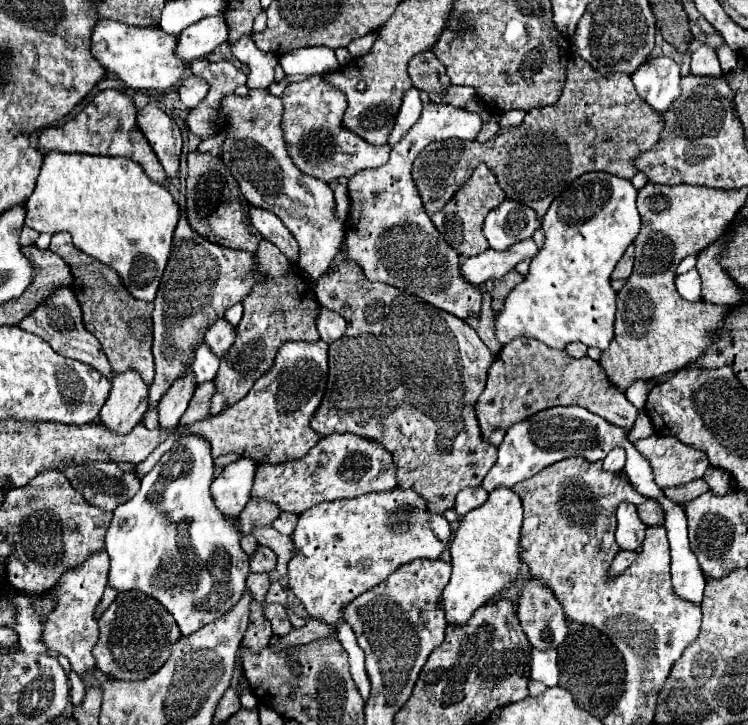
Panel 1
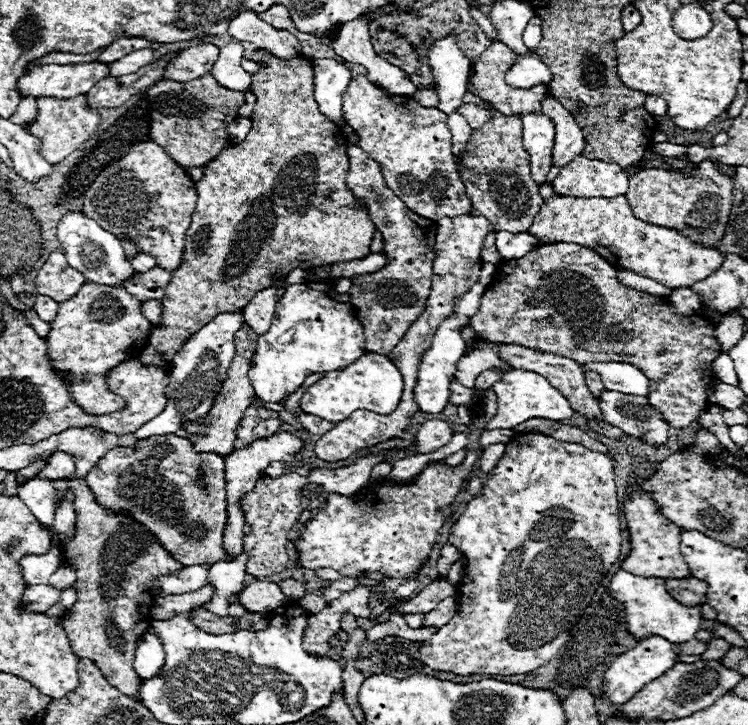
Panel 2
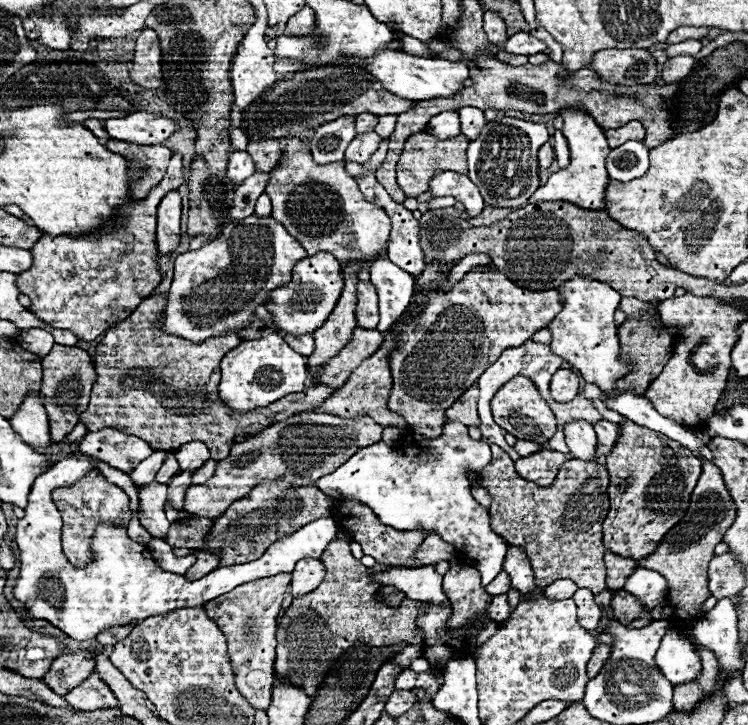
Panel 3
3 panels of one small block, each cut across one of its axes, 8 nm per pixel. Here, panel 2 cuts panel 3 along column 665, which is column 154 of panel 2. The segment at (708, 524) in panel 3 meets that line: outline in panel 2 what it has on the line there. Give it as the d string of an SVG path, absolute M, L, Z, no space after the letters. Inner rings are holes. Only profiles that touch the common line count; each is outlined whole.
M58 480L54 488L60 490L58 500L62 500L68 490L74 494L76 512L74 538L62 544L62 564L76 570L76 604L66 618L62 618L64 630L76 656L92 658L112 686L136 698L142 682L132 670L132 662L134 648L152 622L150 608L154 600L148 594L148 586L156 576L176 572L182 564L176 562L142 524L126 514L112 514L98 506L84 480Z

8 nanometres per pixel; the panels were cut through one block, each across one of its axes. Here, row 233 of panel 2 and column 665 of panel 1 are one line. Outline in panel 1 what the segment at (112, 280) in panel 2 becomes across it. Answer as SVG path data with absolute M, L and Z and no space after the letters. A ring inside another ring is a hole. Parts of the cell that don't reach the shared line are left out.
M650 58L632 74L632 82L646 104L664 112L680 94L680 66L672 58Z

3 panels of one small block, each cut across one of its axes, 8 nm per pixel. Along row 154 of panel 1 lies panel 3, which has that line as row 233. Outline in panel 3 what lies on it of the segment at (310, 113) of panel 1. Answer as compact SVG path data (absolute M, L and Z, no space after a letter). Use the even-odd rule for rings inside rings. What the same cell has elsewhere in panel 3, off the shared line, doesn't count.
M290 138L290 142L284 146L284 158L270 172L270 182L266 186L266 194L272 200L272 216L286 226L286 230L308 250L310 256L314 256L318 252L330 252L342 264L354 262L354 260L374 262L382 254L384 244L388 242L392 222L386 216L386 212L364 200L354 178L346 174L342 162L314 164L310 148L300 138Z

